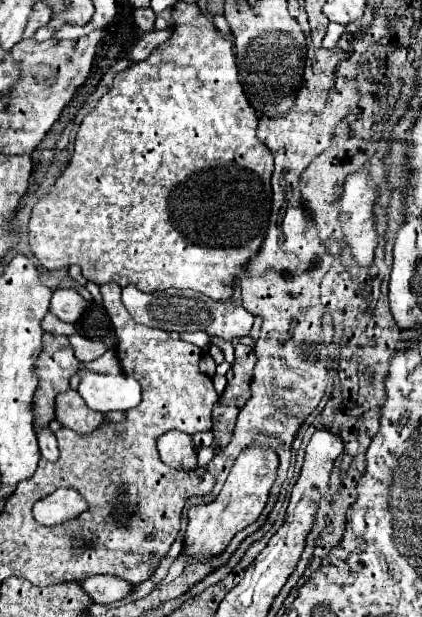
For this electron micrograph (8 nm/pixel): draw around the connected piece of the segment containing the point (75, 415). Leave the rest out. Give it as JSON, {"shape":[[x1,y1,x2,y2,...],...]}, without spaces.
{"shape":[[73,390,73,394,59,394,55,404,55,418,59,420,59,424,87,434,93,432,99,424,103,424,103,414,93,412,87,408,87,404,83,402,83,398]]}

